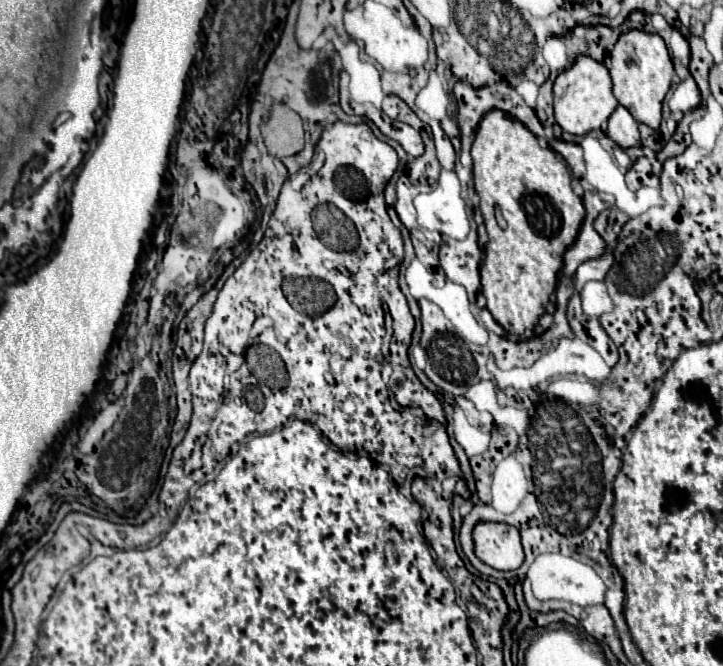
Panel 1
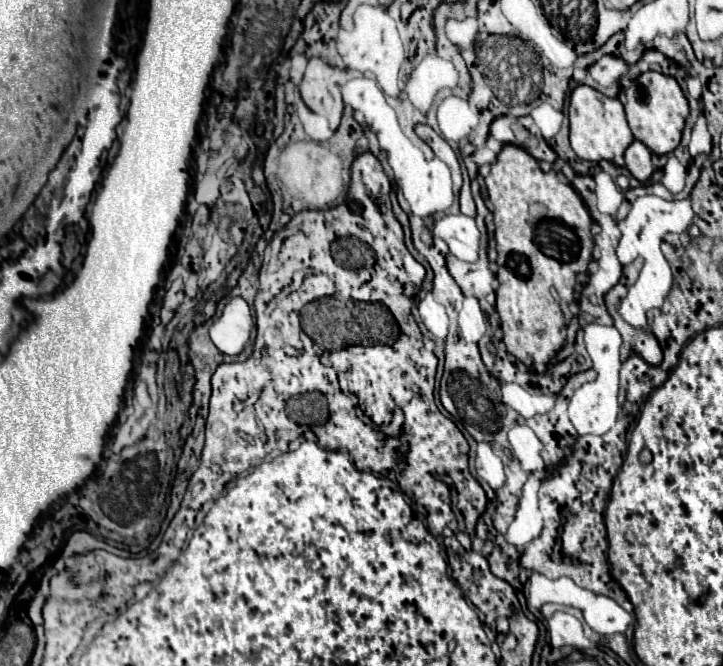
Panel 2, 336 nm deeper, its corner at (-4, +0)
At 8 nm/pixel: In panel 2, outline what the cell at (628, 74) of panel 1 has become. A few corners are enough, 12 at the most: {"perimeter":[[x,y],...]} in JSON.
{"perimeter":[[648,70],[624,90],[636,140],[654,154],[680,144],[688,100]]}

